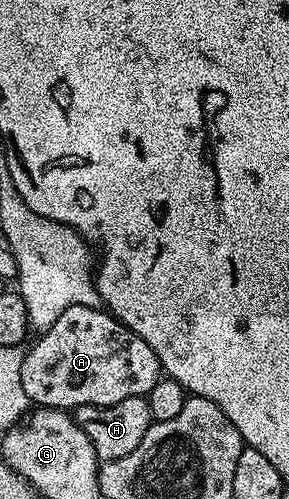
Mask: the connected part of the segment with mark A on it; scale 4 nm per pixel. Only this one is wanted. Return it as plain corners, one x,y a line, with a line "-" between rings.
93,306
65,308
55,323
40,334
43,335
31,351
28,349
24,353
21,364
21,388
25,388
28,403
36,407
74,412
79,406
116,406
121,400
146,396
161,377
159,357
153,348
106,309

